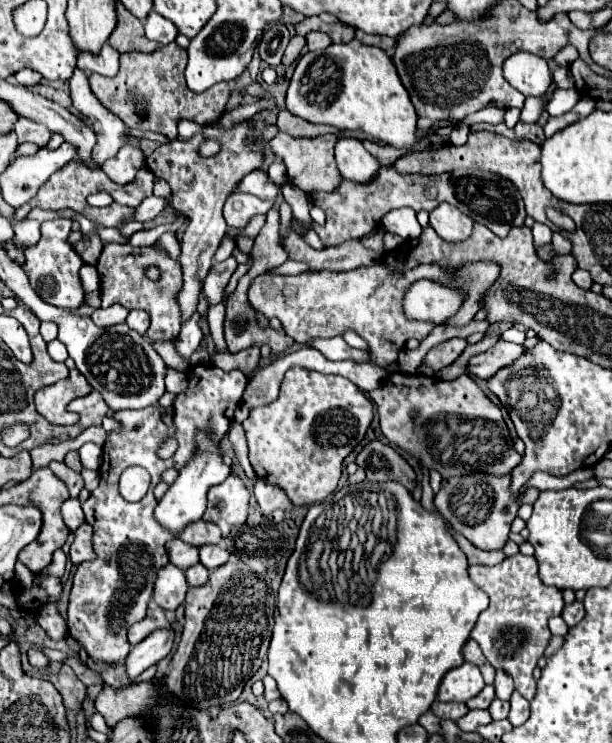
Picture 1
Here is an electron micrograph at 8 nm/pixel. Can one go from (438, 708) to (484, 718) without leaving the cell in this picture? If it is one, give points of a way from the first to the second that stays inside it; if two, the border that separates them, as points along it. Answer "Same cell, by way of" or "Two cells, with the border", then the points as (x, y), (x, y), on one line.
Two cells, with the border (457, 722), (458, 719), (461, 719), (462, 717), (464, 717), (464, 715), (467, 715), (471, 711)

